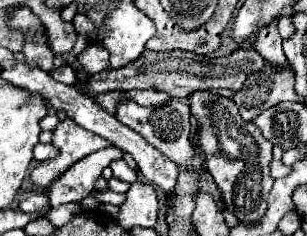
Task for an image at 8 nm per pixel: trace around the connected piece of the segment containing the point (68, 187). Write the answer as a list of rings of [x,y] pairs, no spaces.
[[[107,146],[99,152],[93,152],[73,164],[47,192],[49,204],[53,208],[67,204],[67,202],[81,202],[95,190],[97,178],[101,178],[103,168],[107,168],[113,160],[123,158],[123,150],[117,150],[117,146]]]

